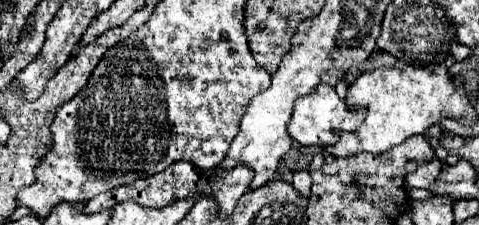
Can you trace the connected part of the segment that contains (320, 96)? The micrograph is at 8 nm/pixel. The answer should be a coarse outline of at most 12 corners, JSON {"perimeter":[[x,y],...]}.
{"perimeter":[[320,84],[294,104],[288,134],[304,146],[334,144],[364,110],[348,110]]}

